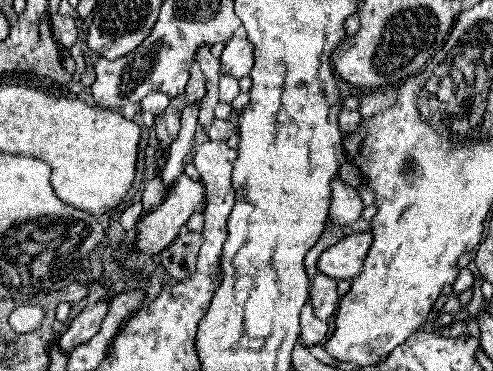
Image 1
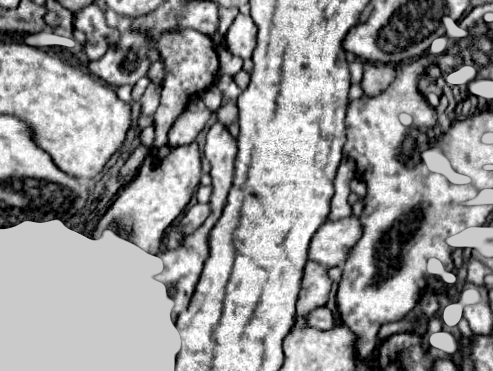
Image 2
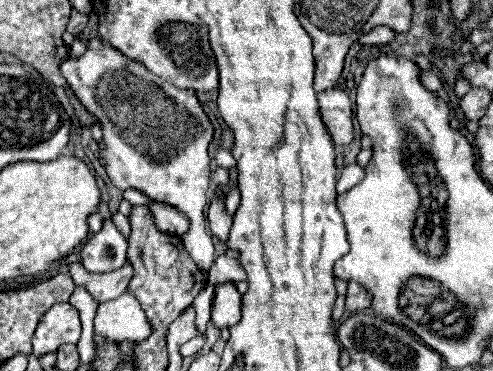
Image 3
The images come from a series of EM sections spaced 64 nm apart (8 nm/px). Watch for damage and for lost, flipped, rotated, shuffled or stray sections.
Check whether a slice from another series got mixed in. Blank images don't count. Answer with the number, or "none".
none

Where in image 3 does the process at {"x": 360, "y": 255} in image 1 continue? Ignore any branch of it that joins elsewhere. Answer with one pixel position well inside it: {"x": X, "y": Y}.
{"x": 336, "y": 108}

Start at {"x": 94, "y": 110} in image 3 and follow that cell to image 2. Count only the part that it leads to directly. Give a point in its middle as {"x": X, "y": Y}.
{"x": 134, "y": 229}

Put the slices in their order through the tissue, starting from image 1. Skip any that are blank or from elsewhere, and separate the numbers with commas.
1, 2, 3

